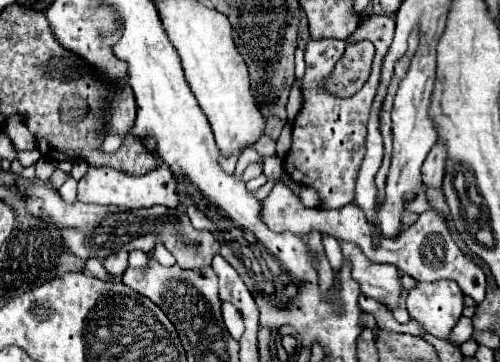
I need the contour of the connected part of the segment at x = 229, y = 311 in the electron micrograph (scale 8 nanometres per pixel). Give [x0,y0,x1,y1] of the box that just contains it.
[222,303,244,339]

